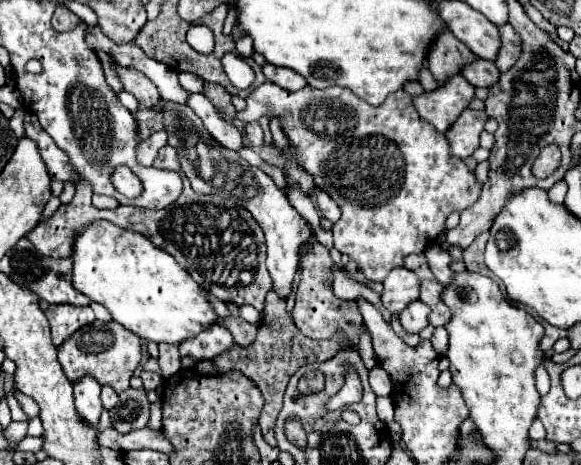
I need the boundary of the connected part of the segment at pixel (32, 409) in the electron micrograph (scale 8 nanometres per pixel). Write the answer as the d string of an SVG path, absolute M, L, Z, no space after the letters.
M21 391L17 393L17 399L19 399L19 403L23 405L23 411L29 415L29 417L37 417L39 415L39 405L31 399L31 397L27 397L27 395L23 395Z

